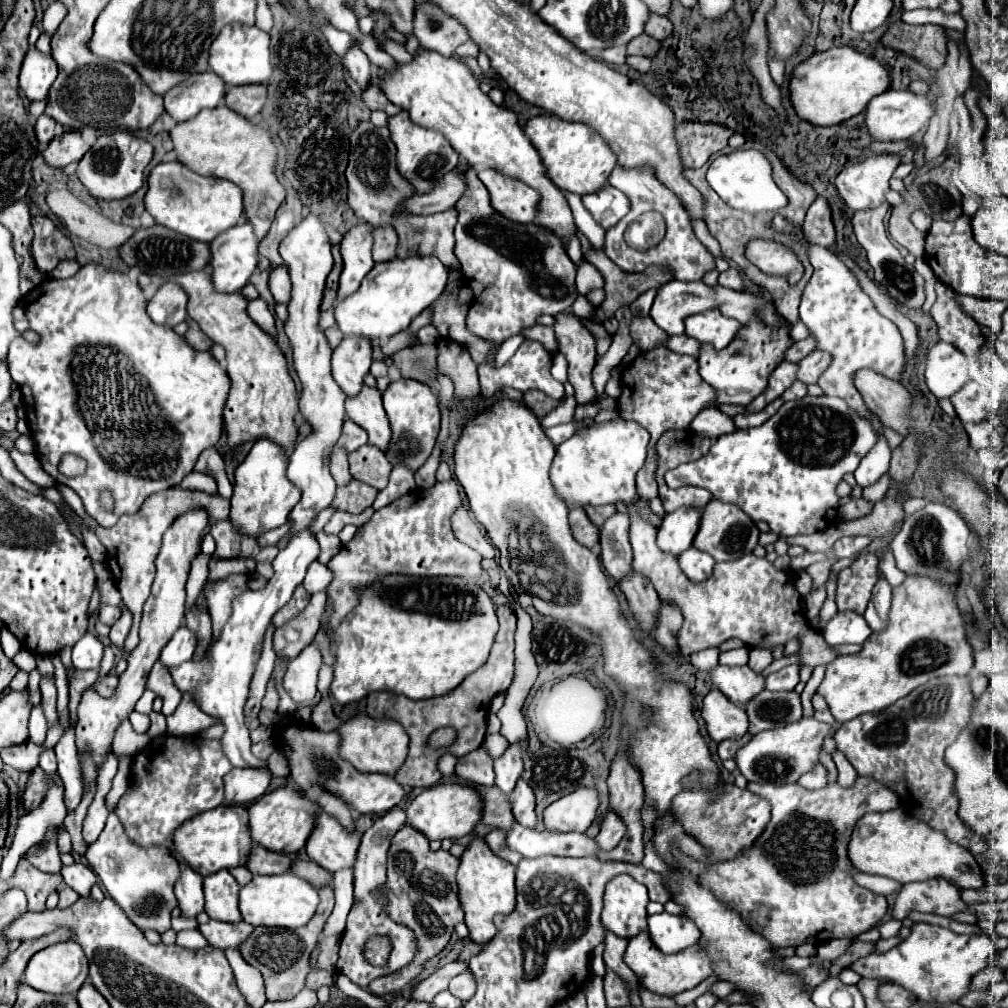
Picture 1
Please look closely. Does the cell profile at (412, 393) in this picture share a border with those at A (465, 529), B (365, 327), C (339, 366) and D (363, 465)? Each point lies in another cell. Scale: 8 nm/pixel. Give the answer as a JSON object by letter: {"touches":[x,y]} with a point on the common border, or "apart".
{"A":"apart","B":"apart","C":"apart","D":{"touches":[388,459]}}

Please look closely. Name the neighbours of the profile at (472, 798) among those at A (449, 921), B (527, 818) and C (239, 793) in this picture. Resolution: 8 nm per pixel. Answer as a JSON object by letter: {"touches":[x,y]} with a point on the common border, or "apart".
{"A":{"touches":[418,829]},"B":"apart","C":"apart"}

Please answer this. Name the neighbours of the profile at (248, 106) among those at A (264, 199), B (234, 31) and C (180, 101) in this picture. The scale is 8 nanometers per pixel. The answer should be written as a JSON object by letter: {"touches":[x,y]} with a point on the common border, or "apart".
{"A":{"touches":[236,112]},"B":{"touches":[247,84]},"C":{"touches":[225,94]}}

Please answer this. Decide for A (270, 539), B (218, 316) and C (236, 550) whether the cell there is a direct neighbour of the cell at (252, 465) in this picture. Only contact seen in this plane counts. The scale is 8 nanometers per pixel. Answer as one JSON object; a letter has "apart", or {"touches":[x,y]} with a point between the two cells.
{"A":{"touches":[272,529]},"B":{"touches":[276,444]},"C":{"touches":[239,532]}}

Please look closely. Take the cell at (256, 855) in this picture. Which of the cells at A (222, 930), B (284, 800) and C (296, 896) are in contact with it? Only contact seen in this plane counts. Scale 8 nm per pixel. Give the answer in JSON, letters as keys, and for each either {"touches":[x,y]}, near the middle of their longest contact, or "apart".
{"A":"apart","B":{"touches":[272,850]},"C":{"touches":[270,874]}}

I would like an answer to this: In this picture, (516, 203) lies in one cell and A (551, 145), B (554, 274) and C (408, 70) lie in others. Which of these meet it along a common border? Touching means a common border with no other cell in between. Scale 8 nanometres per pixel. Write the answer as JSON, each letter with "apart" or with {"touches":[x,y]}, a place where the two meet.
{"A":"apart","B":{"touches":[493,207]},"C":{"touches":[520,182]}}

